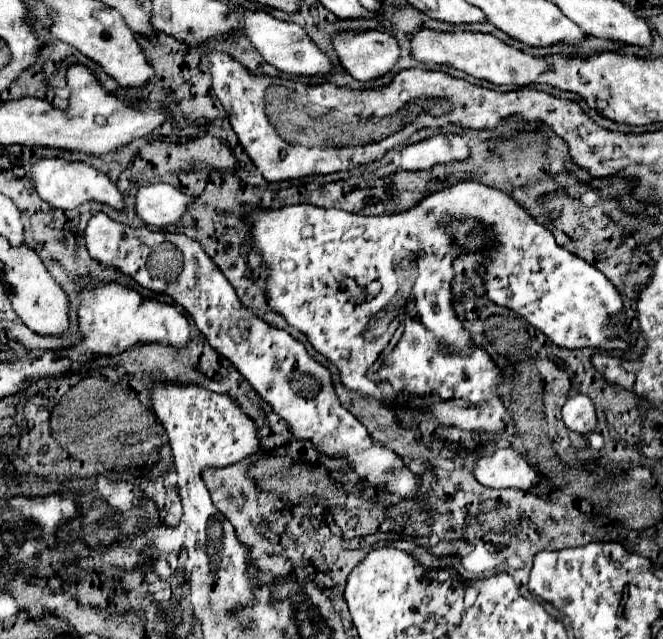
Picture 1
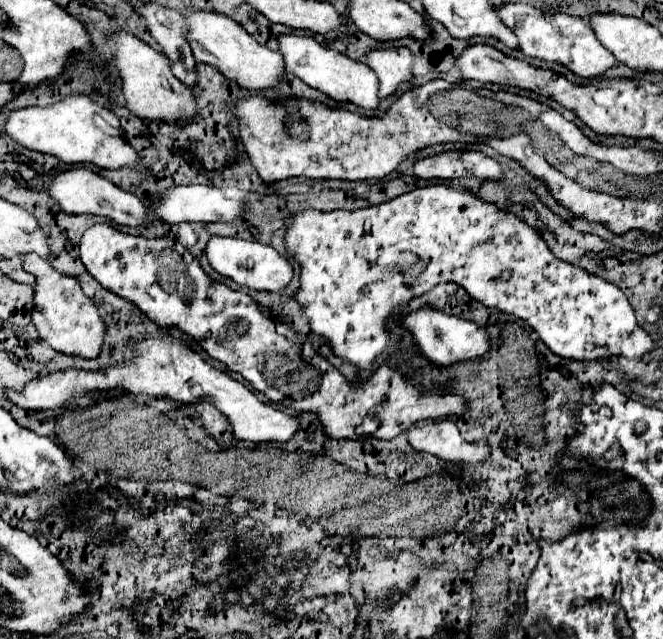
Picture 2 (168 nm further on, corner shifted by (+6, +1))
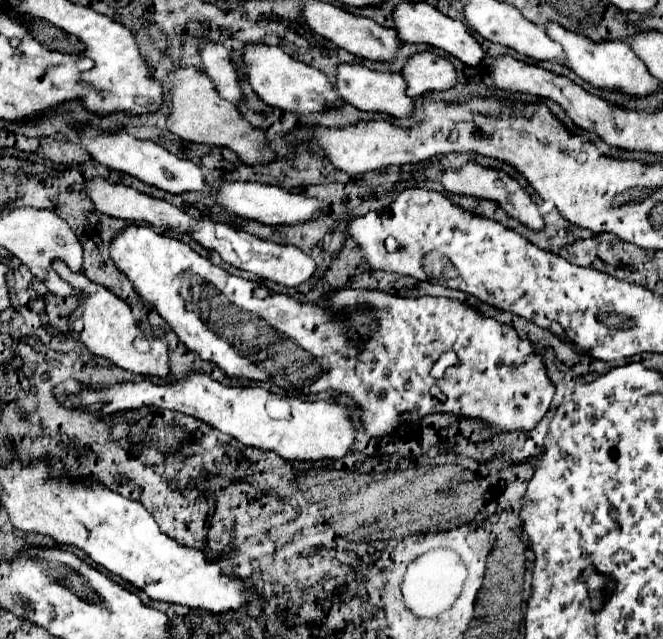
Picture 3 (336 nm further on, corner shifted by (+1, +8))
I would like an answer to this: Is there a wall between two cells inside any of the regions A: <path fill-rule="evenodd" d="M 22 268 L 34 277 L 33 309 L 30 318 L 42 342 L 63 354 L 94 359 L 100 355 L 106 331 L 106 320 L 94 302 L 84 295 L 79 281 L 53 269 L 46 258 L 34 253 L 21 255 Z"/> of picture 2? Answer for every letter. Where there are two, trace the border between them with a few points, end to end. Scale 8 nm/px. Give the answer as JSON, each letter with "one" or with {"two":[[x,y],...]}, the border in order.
{"A":"one"}

